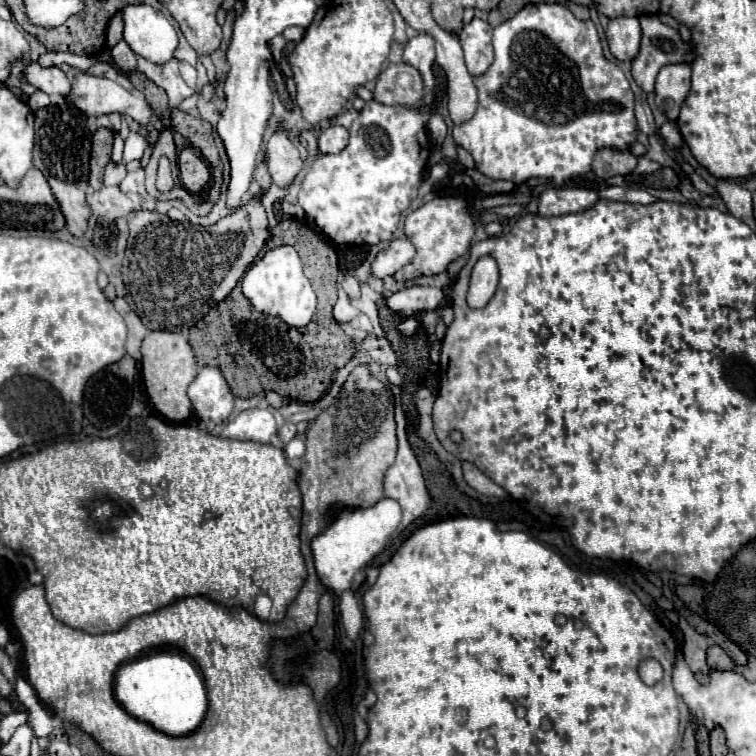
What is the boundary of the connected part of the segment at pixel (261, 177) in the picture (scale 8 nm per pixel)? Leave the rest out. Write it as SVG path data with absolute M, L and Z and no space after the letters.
M261 162L261 164L257 166L257 176L255 176L255 180L257 180L257 184L261 186L261 192L267 192L267 188L271 186L271 176L269 176L269 172L267 172L267 164L265 164L265 162Z

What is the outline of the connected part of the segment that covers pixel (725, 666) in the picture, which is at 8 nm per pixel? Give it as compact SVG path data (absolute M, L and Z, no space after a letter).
M709 646L707 648L707 664L713 670L735 670L737 668L721 646Z

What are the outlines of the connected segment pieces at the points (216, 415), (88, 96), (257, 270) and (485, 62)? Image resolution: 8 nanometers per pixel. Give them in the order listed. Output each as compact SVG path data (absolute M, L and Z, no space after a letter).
M201 368L195 380L189 384L187 394L201 422L223 424L229 420L235 398L219 368Z
M81 74L75 78L69 100L87 116L119 112L145 122L145 126L149 124L151 116L151 106L147 104L147 100L143 102L139 96L133 96L113 80L97 78L91 74Z
M289 246L269 250L259 262L249 268L249 272L243 276L243 294L261 314L277 316L287 326L295 328L309 324L317 304L311 282L301 270L301 260Z
M473 18L459 32L459 42L465 52L465 64L471 76L481 76L493 62L491 48L491 32L493 28L481 18Z

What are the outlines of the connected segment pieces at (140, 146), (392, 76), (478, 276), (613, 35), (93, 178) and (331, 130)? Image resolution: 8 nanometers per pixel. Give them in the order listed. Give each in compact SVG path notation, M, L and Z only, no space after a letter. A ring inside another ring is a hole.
M131 130L127 140L125 140L125 152L123 152L123 164L125 162L131 162L131 160L139 160L143 156L143 150L147 148L147 138L137 132L137 130Z
M405 62L389 64L381 72L373 94L375 94L375 100L381 104L421 108L423 96L425 96L423 76L411 64L405 64ZM401 74L403 74L403 80L401 80Z
M483 256L483 260L479 260L473 268L467 292L467 304L471 304L471 308L483 308L495 294L497 282L499 282L499 270L495 260Z
M627 16L613 18L605 34L609 50L617 60L633 60L637 56L641 44L641 28L637 18L627 18Z
M97 128L93 134L93 148L91 148L91 160L89 160L89 186L93 190L99 190L103 186L103 170L109 162L113 144L113 132L107 128Z
M329 126L319 134L319 150L323 154L337 154L349 142L349 132L343 126Z

